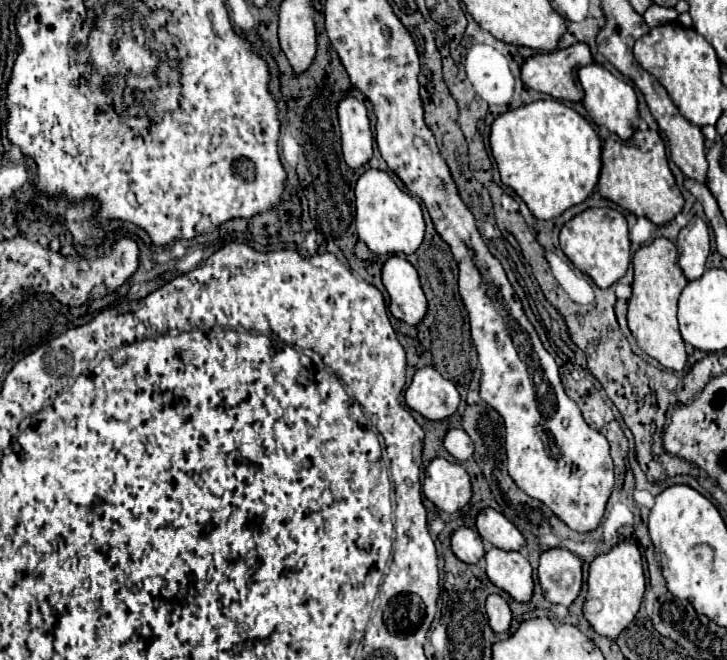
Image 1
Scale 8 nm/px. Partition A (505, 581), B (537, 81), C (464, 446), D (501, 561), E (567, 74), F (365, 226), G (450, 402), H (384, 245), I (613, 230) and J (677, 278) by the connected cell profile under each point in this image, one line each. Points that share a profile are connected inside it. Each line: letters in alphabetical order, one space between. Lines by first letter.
A D
B E
C
F H
G
I
J

